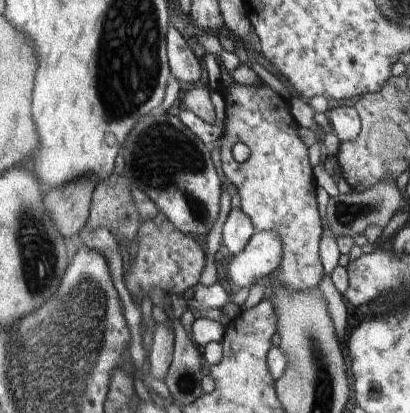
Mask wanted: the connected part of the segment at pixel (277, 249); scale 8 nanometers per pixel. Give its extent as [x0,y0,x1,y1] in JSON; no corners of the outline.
[229,230,284,286]

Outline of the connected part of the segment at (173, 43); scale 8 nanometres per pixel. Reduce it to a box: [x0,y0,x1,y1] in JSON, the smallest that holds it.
[166,27,202,86]

